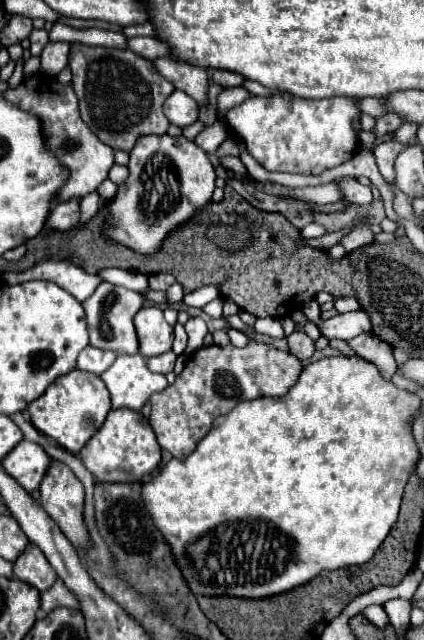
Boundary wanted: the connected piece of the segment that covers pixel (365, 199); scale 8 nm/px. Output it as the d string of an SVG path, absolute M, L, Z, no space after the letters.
M343 177L341 179L341 189L345 193L345 199L353 205L371 205L373 201L373 195L371 195L371 189L361 185L357 179L351 179L351 177Z

